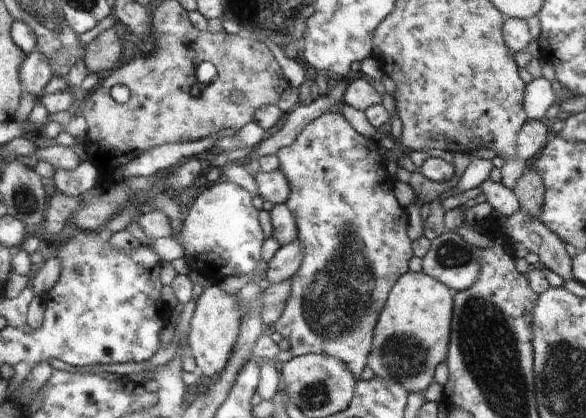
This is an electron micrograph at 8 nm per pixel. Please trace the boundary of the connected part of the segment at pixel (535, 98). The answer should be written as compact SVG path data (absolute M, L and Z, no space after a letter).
M544 77L531 79L523 98L523 110L531 120L542 121L549 106L555 103L554 82Z

